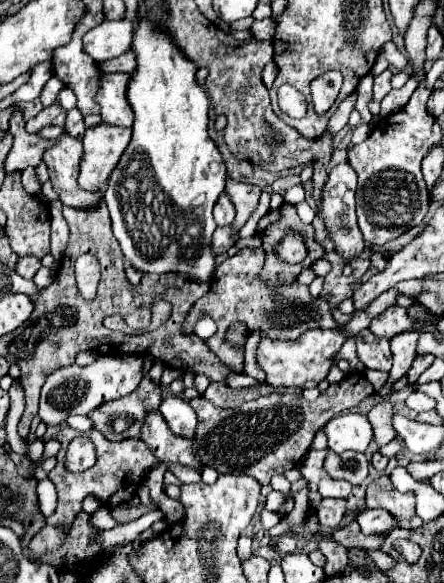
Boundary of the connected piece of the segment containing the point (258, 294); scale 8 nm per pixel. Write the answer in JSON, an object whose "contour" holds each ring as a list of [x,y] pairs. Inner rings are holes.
{"contour":[[[245,247],[245,249],[239,249],[233,257],[227,257],[217,267],[209,293],[203,295],[199,299],[199,303],[195,303],[195,307],[191,309],[191,315],[187,317],[187,323],[185,323],[185,329],[193,331],[193,325],[201,317],[199,311],[204,311],[213,317],[213,321],[217,323],[219,329],[207,343],[219,355],[219,359],[235,373],[243,373],[245,349],[243,347],[237,349],[235,345],[227,343],[225,335],[227,335],[227,327],[231,323],[243,323],[249,333],[257,331],[257,327],[259,327],[261,337],[281,339],[281,341],[297,339],[301,333],[305,333],[309,329],[343,329],[343,325],[335,323],[335,319],[331,317],[331,307],[329,307],[327,299],[325,297],[313,299],[309,293],[309,287],[301,285],[297,279],[289,281],[289,283],[281,283],[281,287],[275,287],[277,291],[273,291],[269,283],[263,283],[263,279],[261,279],[263,257],[259,257],[257,251],[259,249]]]}

